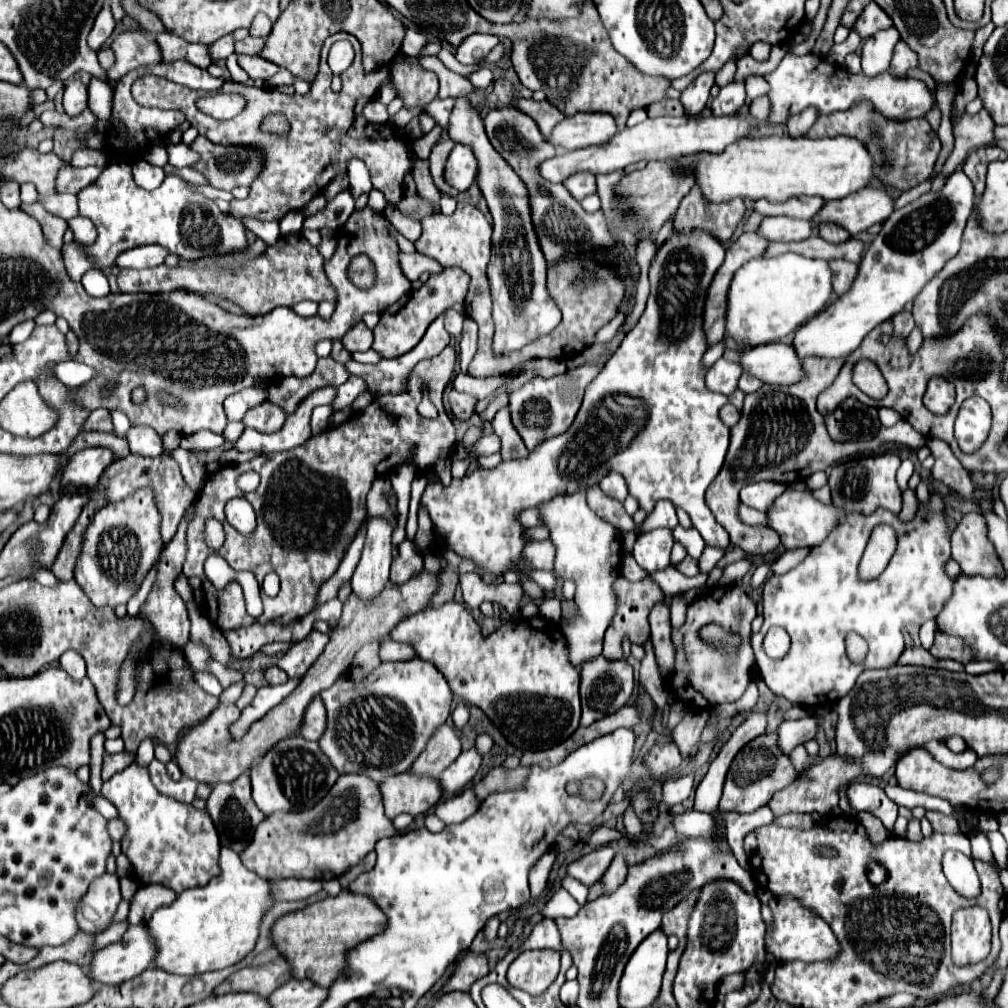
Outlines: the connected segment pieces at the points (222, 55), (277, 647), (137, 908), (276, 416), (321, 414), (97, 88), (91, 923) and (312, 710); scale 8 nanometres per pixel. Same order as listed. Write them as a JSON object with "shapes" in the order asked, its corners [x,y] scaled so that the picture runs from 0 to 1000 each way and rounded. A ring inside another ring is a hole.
{"shapes":[[[[230,35],[218,37],[216,41],[208,43],[208,45],[206,45],[206,49],[208,49],[208,59],[210,59],[210,61],[224,59],[226,55],[230,55],[230,53],[232,53],[232,39],[230,39]]],[[[266,638],[266,640],[262,640],[262,642],[258,644],[258,648],[272,652],[272,650],[280,650],[280,648],[284,648],[286,642],[288,642],[288,638]]],[[[139,878],[137,884],[133,886],[131,894],[129,894],[129,908],[127,914],[129,918],[143,918],[149,914],[151,906],[161,900],[161,898],[169,898],[177,888],[173,884],[169,884],[163,878]]],[[[262,398],[256,404],[248,406],[242,412],[242,416],[240,416],[242,424],[250,424],[250,426],[260,428],[260,430],[272,430],[272,428],[276,428],[282,422],[282,418],[284,418],[282,408],[278,404],[266,400],[266,398]]],[[[313,404],[310,410],[310,430],[317,432],[325,424],[327,416],[327,404]]],[[[91,76],[87,84],[87,108],[97,118],[109,118],[111,112],[111,88],[95,76]]],[[[103,866],[101,870],[95,870],[81,894],[77,894],[75,898],[77,920],[83,926],[91,928],[103,924],[109,918],[119,894],[121,890],[117,870],[113,866]]],[[[312,691],[308,699],[304,701],[304,707],[300,711],[300,723],[298,731],[304,731],[306,735],[315,735],[323,723],[323,703],[317,691]]]]}

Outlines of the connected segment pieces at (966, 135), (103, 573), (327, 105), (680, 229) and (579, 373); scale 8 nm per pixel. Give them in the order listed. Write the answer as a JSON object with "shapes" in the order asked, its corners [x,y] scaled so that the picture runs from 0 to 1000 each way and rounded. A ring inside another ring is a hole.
{"shapes":[[[[968,112],[966,116],[964,114],[954,114],[948,122],[948,128],[946,128],[946,138],[948,138],[948,144],[946,144],[946,150],[942,152],[942,156],[938,158],[933,174],[927,178],[925,182],[925,188],[935,188],[938,176],[942,176],[954,162],[956,158],[960,156],[962,150],[970,148],[970,146],[976,146],[976,144],[982,144],[986,140],[986,120],[980,112]]],[[[137,485],[133,491],[101,503],[85,525],[81,549],[75,559],[73,574],[95,602],[125,600],[137,586],[145,568],[157,555],[163,541],[159,513],[151,485]]],[[[333,33],[327,35],[321,41],[319,47],[319,57],[317,57],[317,70],[308,84],[308,92],[304,96],[292,94],[286,96],[274,88],[266,86],[248,86],[242,82],[232,82],[224,80],[220,84],[220,92],[238,92],[246,98],[244,108],[234,114],[228,120],[214,120],[194,108],[194,98],[200,96],[200,90],[190,90],[187,86],[175,84],[171,80],[165,80],[155,74],[145,74],[133,80],[131,84],[131,94],[135,102],[143,106],[157,106],[157,108],[177,108],[185,114],[185,120],[196,128],[198,134],[206,136],[210,142],[220,142],[220,144],[246,144],[246,146],[256,146],[262,152],[264,166],[258,172],[258,176],[250,182],[248,193],[242,199],[228,201],[228,213],[234,217],[280,217],[288,207],[298,209],[313,195],[313,184],[325,184],[327,178],[333,174],[343,174],[345,170],[345,160],[347,156],[357,156],[363,160],[371,188],[377,188],[383,193],[385,201],[395,201],[401,193],[399,178],[407,166],[405,160],[405,150],[399,144],[397,138],[393,138],[389,132],[387,136],[367,136],[367,130],[371,124],[367,124],[361,114],[359,106],[363,100],[369,100],[371,94],[377,88],[377,82],[387,74],[385,68],[373,68],[369,72],[363,72],[359,68],[359,57],[357,57],[357,43],[351,35],[347,33]],[[343,39],[351,45],[351,63],[337,72],[339,78],[339,90],[331,92],[327,86],[329,80],[329,70],[323,63],[327,47]],[[270,108],[276,108],[286,120],[288,120],[288,132],[284,136],[263,132],[258,128],[258,122],[270,112]]],[[[687,186],[685,191],[677,197],[675,207],[669,213],[669,231],[685,231],[696,227],[706,235],[712,235],[714,241],[724,239],[730,223],[738,215],[738,199],[726,197],[722,201],[700,201],[694,188]]],[[[593,356],[595,360],[591,362],[579,362],[567,368],[562,368],[552,374],[530,374],[524,380],[520,380],[514,388],[506,390],[504,394],[504,406],[506,406],[506,416],[510,418],[510,424],[514,426],[514,432],[518,434],[520,441],[528,447],[532,441],[538,438],[556,432],[558,428],[565,426],[579,394],[579,386],[583,380],[593,372],[593,368],[599,364],[599,356]]]]}

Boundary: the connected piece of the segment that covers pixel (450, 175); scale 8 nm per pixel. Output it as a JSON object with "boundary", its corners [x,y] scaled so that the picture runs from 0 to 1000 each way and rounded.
{"boundary":[[[450,144],[440,168],[442,182],[458,191],[470,182],[472,170],[474,170],[474,162],[470,158],[468,148],[462,144]]]}

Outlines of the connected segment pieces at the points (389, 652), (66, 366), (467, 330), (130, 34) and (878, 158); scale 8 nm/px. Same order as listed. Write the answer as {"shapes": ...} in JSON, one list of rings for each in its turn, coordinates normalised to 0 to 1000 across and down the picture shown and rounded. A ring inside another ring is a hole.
{"shapes":[[[[389,634],[379,638],[379,656],[403,656],[413,652],[413,646],[407,640],[393,638]]],[[[63,358],[63,360],[58,360],[56,374],[63,382],[77,384],[77,382],[81,382],[81,380],[85,380],[85,378],[89,378],[93,374],[93,366],[89,366],[85,362],[79,362],[75,358]]],[[[462,316],[458,332],[456,332],[456,348],[454,348],[456,366],[460,370],[464,370],[464,362],[472,350],[472,344],[474,344],[474,324],[468,316]]],[[[141,29],[119,33],[111,43],[111,51],[115,53],[115,64],[105,70],[111,82],[117,82],[131,68],[161,61],[155,41],[147,39]]],[[[853,100],[847,108],[841,108],[839,112],[825,112],[825,116],[813,116],[800,132],[800,136],[827,134],[839,134],[855,140],[859,148],[863,148],[863,156],[867,156],[867,176],[873,178],[879,186],[887,186],[891,189],[901,189],[913,180],[919,180],[933,154],[933,138],[919,118],[913,116],[903,120],[883,120],[875,116],[867,108],[867,104],[863,104],[863,100]]]]}

